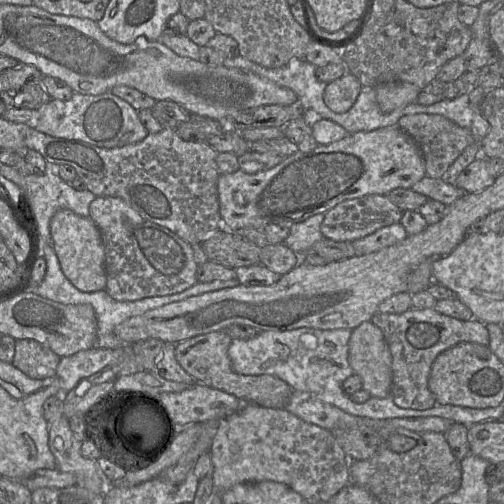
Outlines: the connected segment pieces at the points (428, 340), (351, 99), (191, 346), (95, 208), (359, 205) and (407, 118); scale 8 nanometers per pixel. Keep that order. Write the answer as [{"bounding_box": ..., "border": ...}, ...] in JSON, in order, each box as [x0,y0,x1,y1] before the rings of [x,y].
[{"bounding_box":[371,308,489,410],"border":[[[411,308],[401,314],[376,313],[371,322],[380,328],[392,357],[392,387],[390,397],[403,409],[427,410],[437,402],[429,389],[428,381],[432,365],[443,351],[460,342],[489,346],[486,325],[477,319],[461,321],[438,313],[433,308]]]},{"bounding_box":[324,72,362,113],"border":[[[346,72],[342,77],[327,84],[324,102],[335,113],[345,113],[354,105],[362,89],[356,76]]]},{"bounding_box":[175,331,293,409],"border":[[[215,331],[189,338],[175,344],[175,357],[182,368],[194,379],[194,383],[222,390],[235,395],[245,404],[284,409],[293,389],[283,380],[271,375],[242,375],[232,369],[228,350],[232,338],[225,331]]]},{"bounding_box":[89,197,198,301],"border":[[[97,197],[89,206],[89,218],[100,231],[105,249],[105,292],[117,301],[183,292],[198,283],[191,244],[170,230],[144,219],[118,197]]]},{"bounding_box":[320,195,403,242],"border":[[[366,195],[345,200],[325,212],[320,230],[325,238],[334,241],[352,242],[370,235],[380,228],[400,223],[403,212],[387,195]]]},{"bounding_box":[397,113,476,178],"border":[[[417,113],[402,116],[397,126],[410,136],[421,150],[426,175],[441,178],[458,156],[471,144],[476,142],[471,128],[463,128],[438,114]]]}]

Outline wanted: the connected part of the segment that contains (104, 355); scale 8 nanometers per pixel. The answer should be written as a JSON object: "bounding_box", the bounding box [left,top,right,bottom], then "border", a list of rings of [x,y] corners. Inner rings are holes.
{"bounding_box":[56,347,123,395],"border":[[[93,347],[61,357],[56,371],[61,382],[61,395],[73,389],[82,379],[116,363],[122,354],[123,348]]]}

